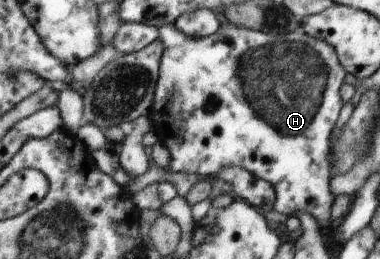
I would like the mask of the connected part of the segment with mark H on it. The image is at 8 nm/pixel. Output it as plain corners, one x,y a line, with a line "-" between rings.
224,20
216,33
200,39
186,37
174,24
162,25
158,31
164,52
147,117
151,131
159,140
158,148
170,154
170,165
164,169
207,177
220,173
224,167
247,169
273,185
276,194
273,211
277,218
286,219
292,213
310,213
322,233
327,235
334,225
331,211
335,200
330,191
333,176
328,162
330,135
345,104
339,89
347,74
332,45
306,35
302,28
271,34
237,27

